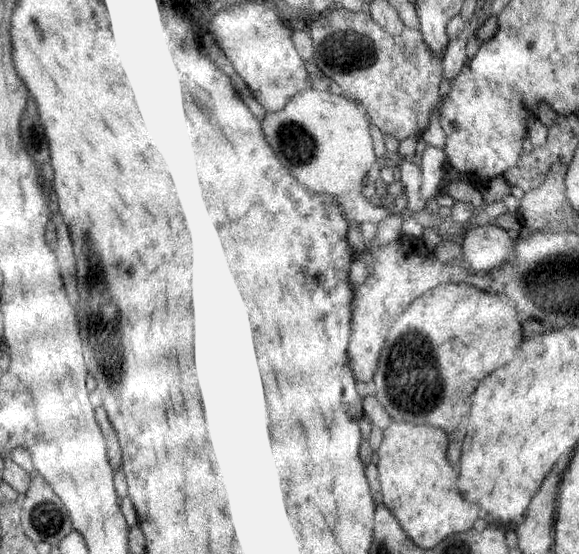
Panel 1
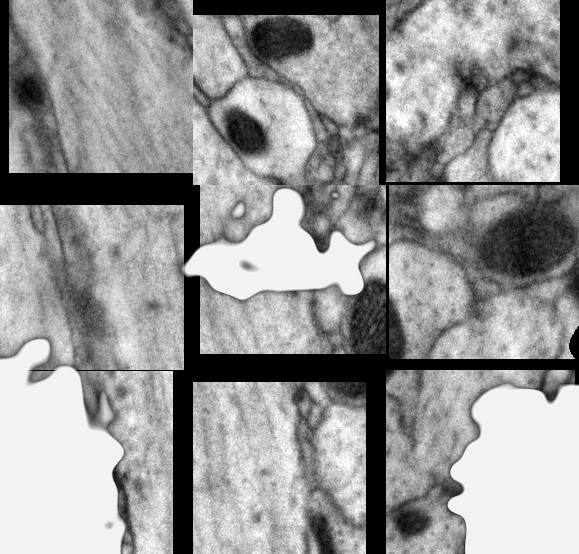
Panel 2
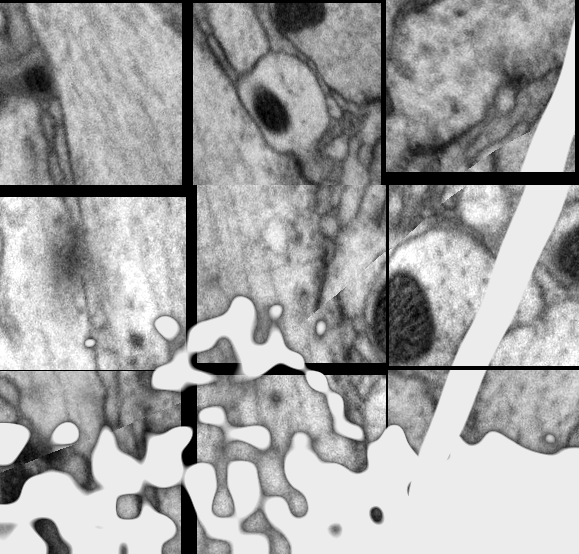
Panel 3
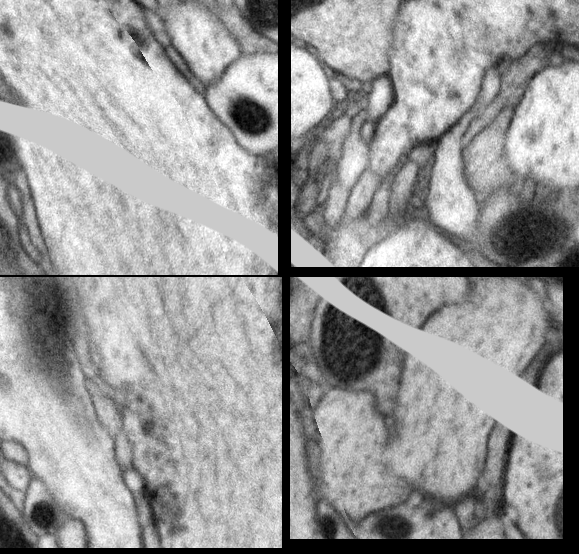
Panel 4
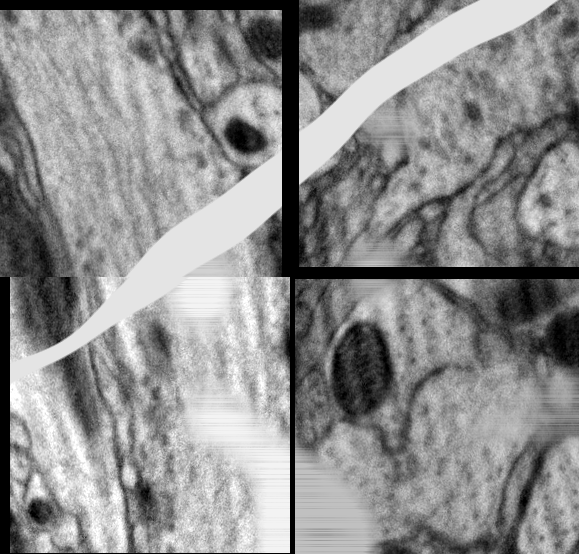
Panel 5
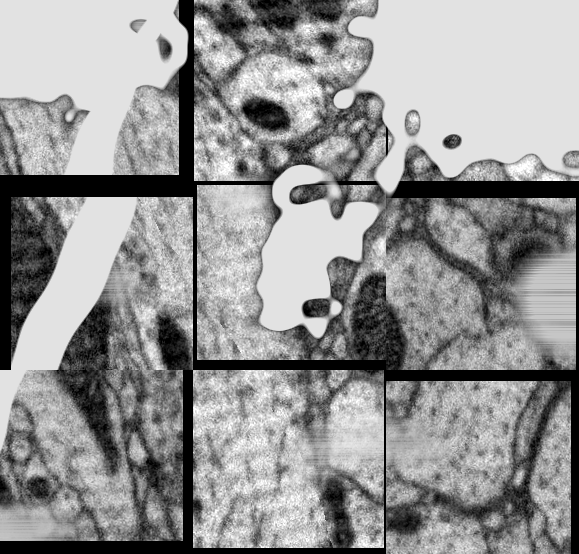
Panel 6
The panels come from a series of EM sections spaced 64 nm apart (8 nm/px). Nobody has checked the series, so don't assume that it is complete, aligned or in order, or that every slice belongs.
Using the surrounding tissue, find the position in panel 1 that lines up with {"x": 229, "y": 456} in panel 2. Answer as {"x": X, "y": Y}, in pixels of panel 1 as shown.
{"x": 292, "y": 472}

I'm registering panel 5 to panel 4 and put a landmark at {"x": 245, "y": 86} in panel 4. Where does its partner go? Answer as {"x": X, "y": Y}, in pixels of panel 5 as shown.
{"x": 239, "y": 108}

